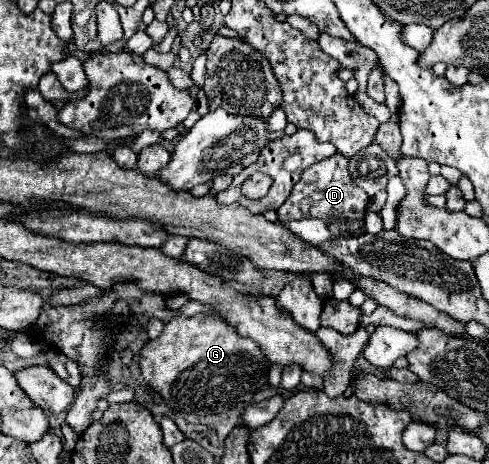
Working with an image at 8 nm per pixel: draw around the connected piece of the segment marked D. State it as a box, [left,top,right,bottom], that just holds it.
[276,152,368,224]

